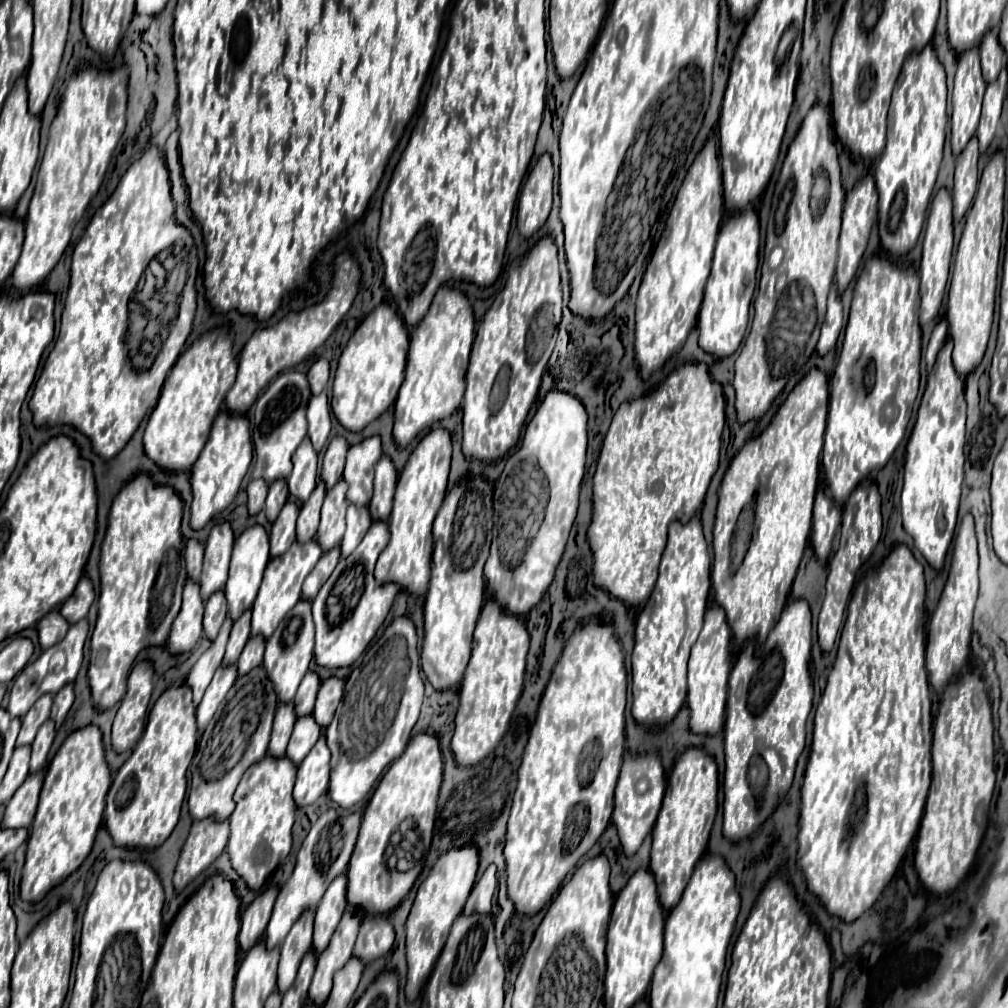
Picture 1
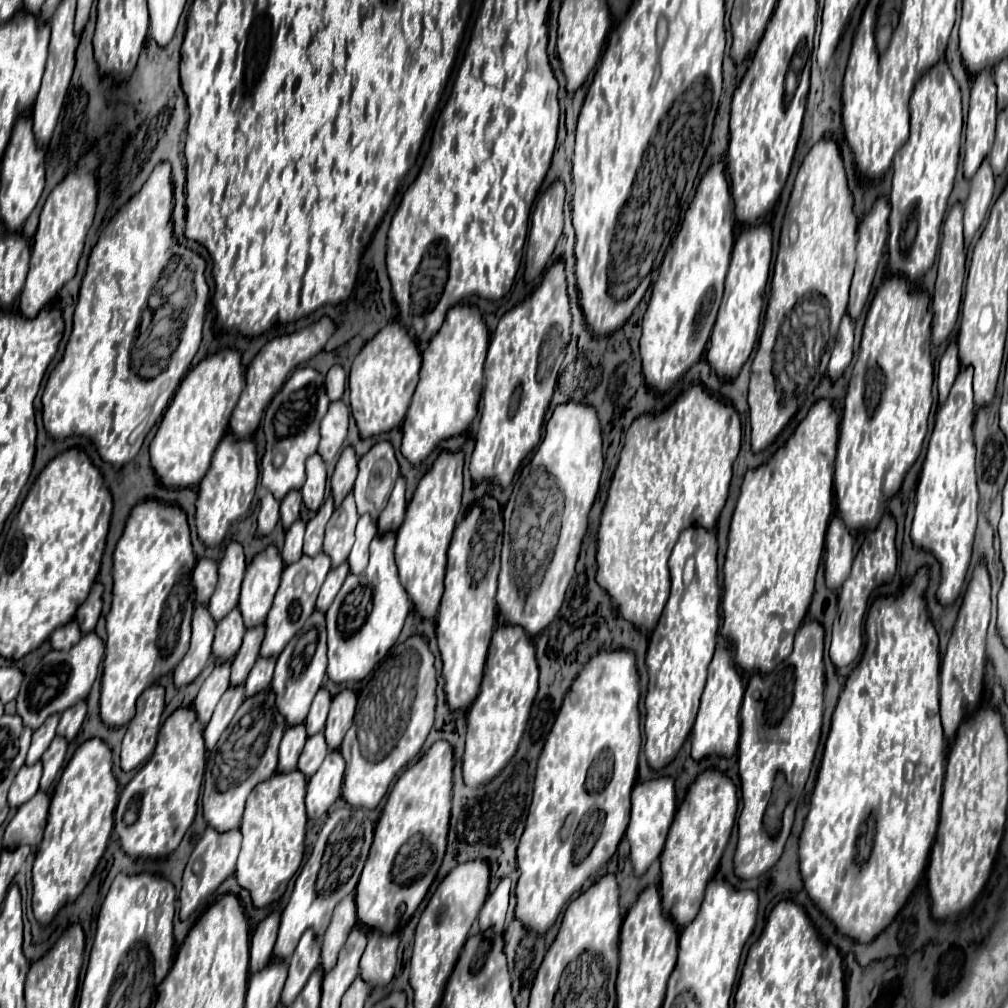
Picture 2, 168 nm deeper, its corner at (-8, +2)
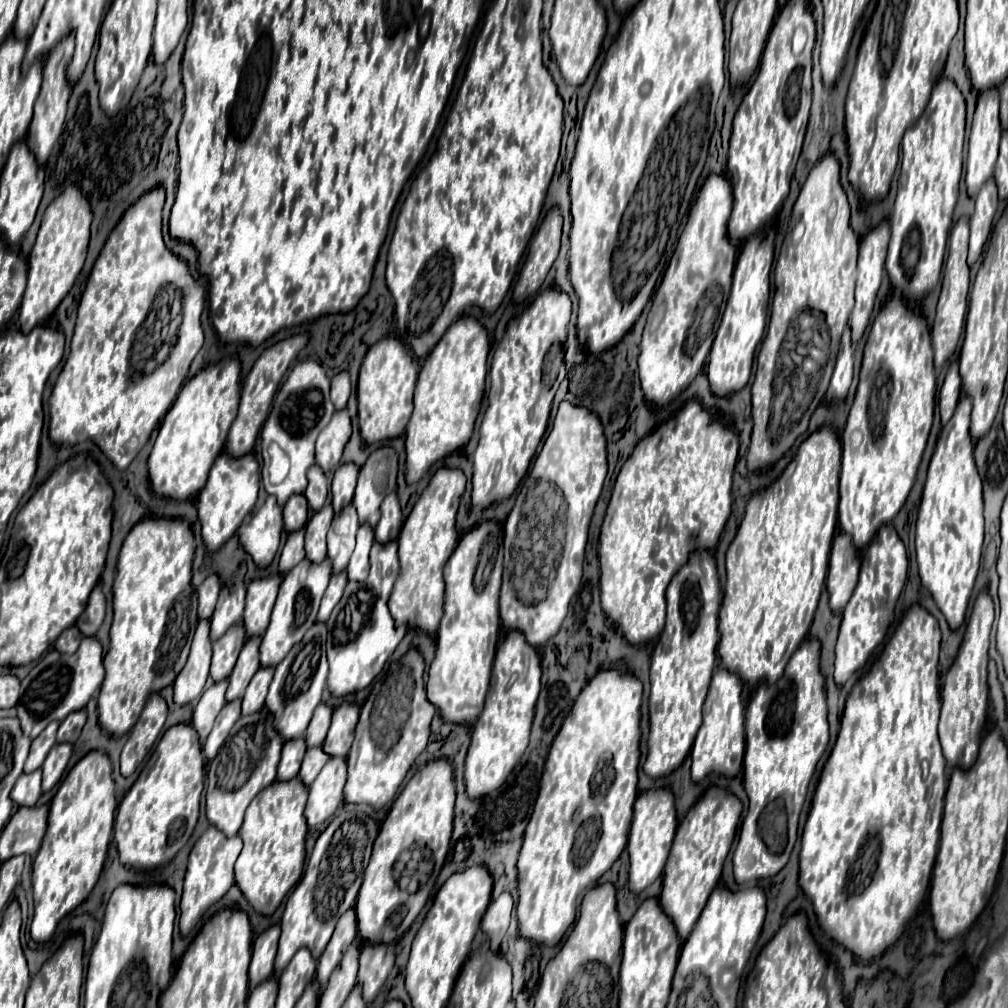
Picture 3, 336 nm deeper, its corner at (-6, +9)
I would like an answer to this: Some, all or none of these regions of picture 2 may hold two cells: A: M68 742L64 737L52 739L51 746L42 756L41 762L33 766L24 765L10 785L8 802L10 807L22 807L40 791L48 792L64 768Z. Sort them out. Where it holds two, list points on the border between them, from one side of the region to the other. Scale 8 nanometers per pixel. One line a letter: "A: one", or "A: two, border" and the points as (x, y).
A: two, border (41, 761), (41, 775), (40, 789)

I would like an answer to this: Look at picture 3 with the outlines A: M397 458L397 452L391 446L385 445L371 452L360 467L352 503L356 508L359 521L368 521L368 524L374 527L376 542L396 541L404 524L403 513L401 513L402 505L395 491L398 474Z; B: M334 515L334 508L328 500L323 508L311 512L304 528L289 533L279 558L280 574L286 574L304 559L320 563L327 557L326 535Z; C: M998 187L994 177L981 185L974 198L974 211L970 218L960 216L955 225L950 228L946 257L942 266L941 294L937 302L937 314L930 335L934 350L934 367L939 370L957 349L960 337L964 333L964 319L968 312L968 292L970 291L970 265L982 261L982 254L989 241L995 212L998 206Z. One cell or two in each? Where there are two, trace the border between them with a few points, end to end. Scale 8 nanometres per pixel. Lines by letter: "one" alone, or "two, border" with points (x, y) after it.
A: two, border (394, 491), (391, 491), (381, 501), (379, 518), (373, 526)
B: two, border (304, 528), (303, 546), (306, 558)
C: two, border (969, 218), (967, 220), (969, 227), (967, 263), (969, 265)

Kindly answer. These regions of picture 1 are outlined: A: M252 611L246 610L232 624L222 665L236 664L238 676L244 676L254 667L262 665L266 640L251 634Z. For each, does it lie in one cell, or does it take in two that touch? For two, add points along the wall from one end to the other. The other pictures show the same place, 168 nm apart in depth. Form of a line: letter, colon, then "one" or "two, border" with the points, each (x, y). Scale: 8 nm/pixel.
A: two, border (251, 634), (246, 639), (236, 663)

